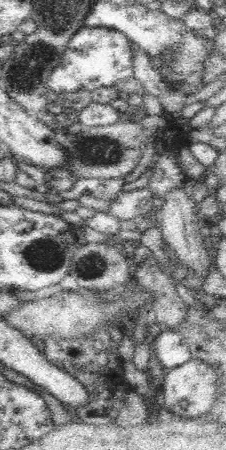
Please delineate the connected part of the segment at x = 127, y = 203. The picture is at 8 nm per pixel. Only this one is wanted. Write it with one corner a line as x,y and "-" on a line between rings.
147,188
133,189
131,191
120,190
117,199
110,203
105,212
117,219
131,219
135,221
140,215
152,212
154,195

